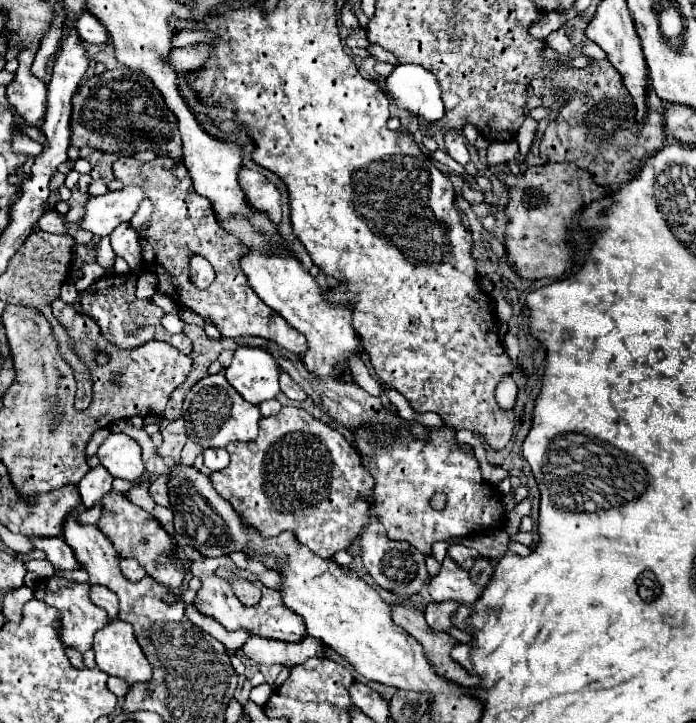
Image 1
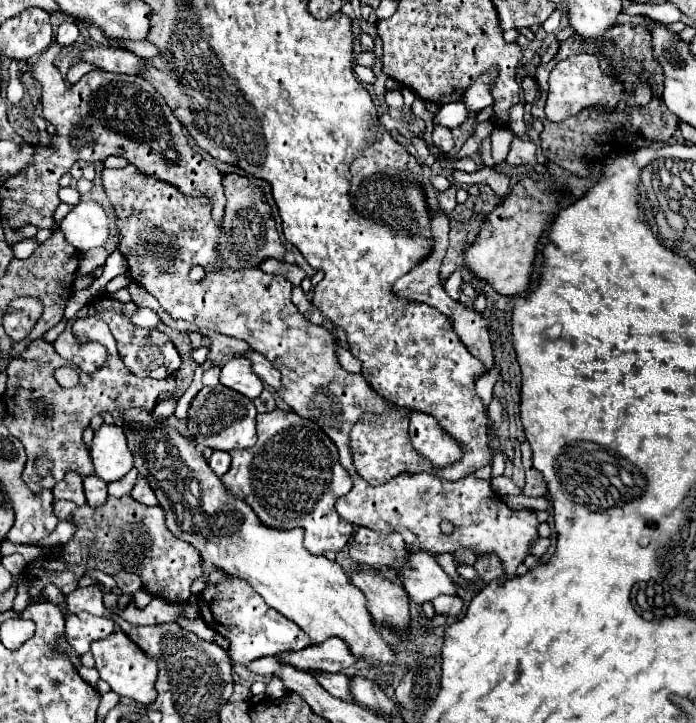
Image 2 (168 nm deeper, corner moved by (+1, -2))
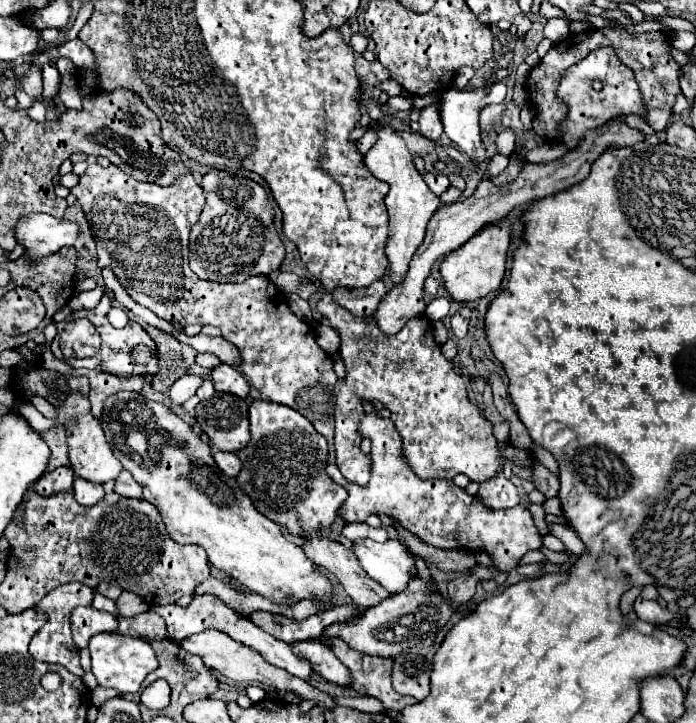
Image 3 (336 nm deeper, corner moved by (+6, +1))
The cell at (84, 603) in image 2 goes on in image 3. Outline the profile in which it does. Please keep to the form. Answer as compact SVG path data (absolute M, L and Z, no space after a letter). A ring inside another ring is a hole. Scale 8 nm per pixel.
M71 582L71 584L63 584L63 586L57 586L55 590L51 590L41 602L35 604L35 610L43 612L47 616L47 622L43 624L43 628L37 632L35 640L31 640L29 644L29 650L35 658L39 658L41 662L49 662L49 664L61 664L65 666L69 672L77 674L77 676L83 676L83 668L81 668L81 662L79 662L79 650L77 646L73 644L73 638L71 638L71 626L69 626L69 616L71 616L71 610L75 606L91 606L93 602L93 590L89 586L83 586L81 582Z

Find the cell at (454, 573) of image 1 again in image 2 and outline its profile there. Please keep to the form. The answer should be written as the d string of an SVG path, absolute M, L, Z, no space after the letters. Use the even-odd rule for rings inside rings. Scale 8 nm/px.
M408 547L410 565L402 569L400 579L414 603L432 601L438 595L456 595L456 585L450 575L438 565L432 553Z

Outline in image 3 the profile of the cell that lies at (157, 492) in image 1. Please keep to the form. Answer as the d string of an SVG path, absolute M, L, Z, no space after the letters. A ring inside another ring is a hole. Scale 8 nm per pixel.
M123 470L115 480L115 492L127 498L141 498L141 486L131 478L127 470Z

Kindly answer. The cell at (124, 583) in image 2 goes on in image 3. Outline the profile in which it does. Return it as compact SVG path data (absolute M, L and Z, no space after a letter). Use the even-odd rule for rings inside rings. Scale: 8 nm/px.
M99 582L99 586L95 588L99 594L111 598L111 600L117 600L119 594L121 594L121 588L117 582Z

